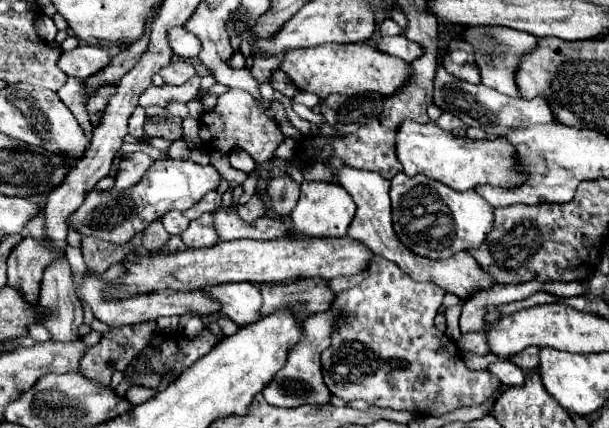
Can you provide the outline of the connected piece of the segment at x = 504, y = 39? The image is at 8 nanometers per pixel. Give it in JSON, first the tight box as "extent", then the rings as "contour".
{"extent":[464,29,536,97],"contour":[[[464,29],[464,39],[474,45],[476,63],[480,65],[480,73],[482,73],[482,83],[504,95],[518,97],[514,83],[516,61],[520,61],[520,57],[536,45],[536,37],[514,29]]]}

